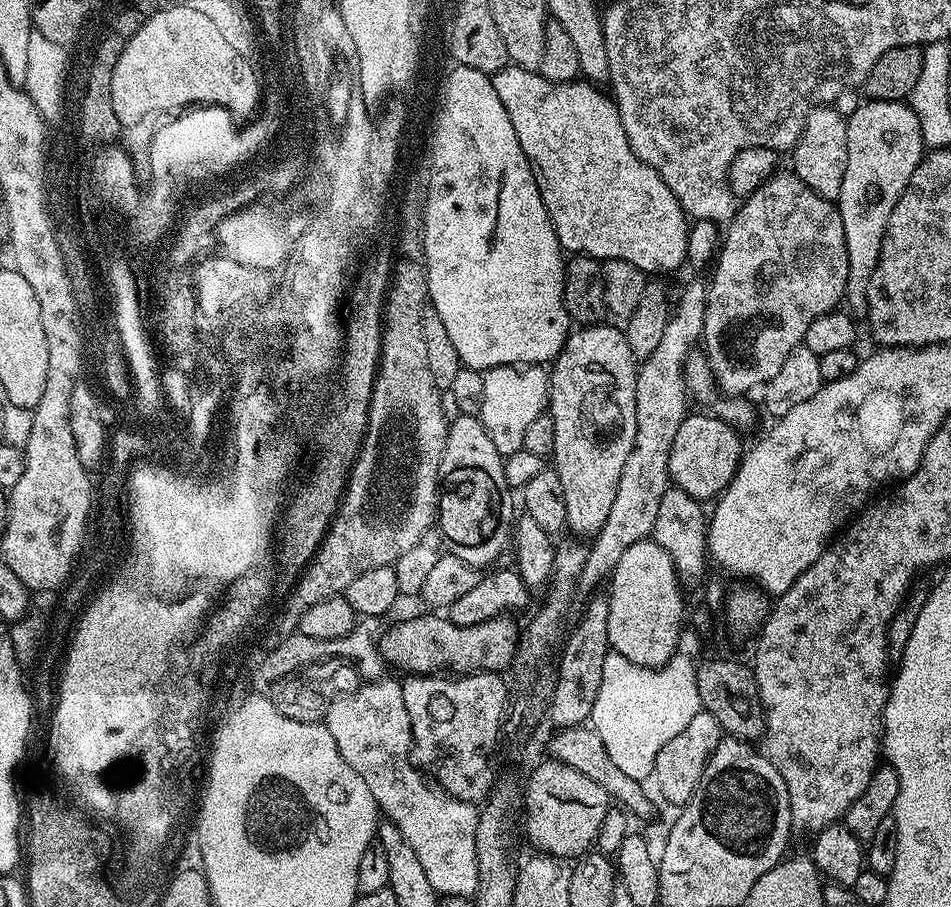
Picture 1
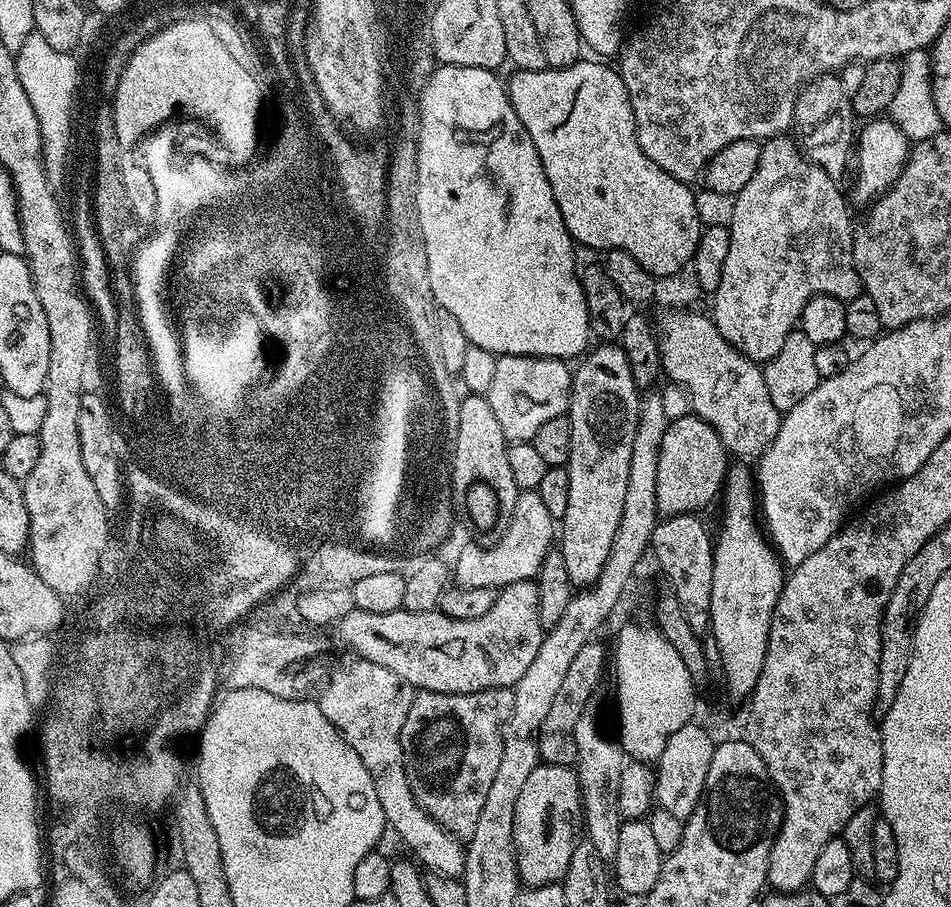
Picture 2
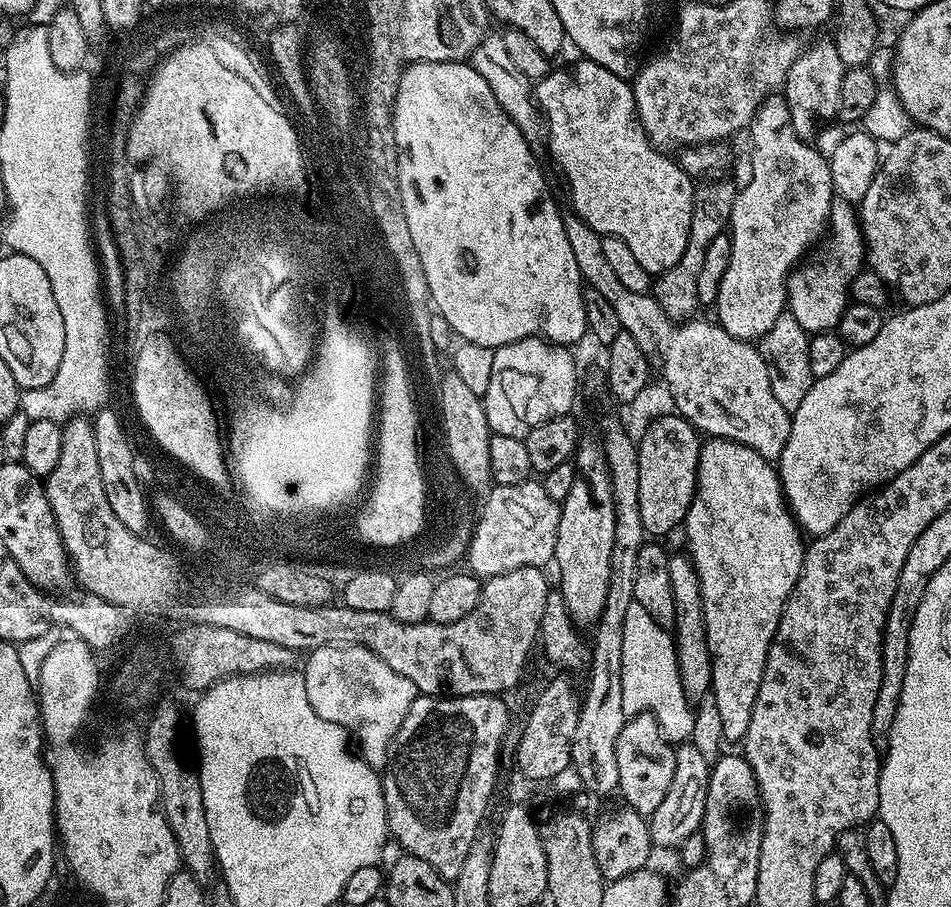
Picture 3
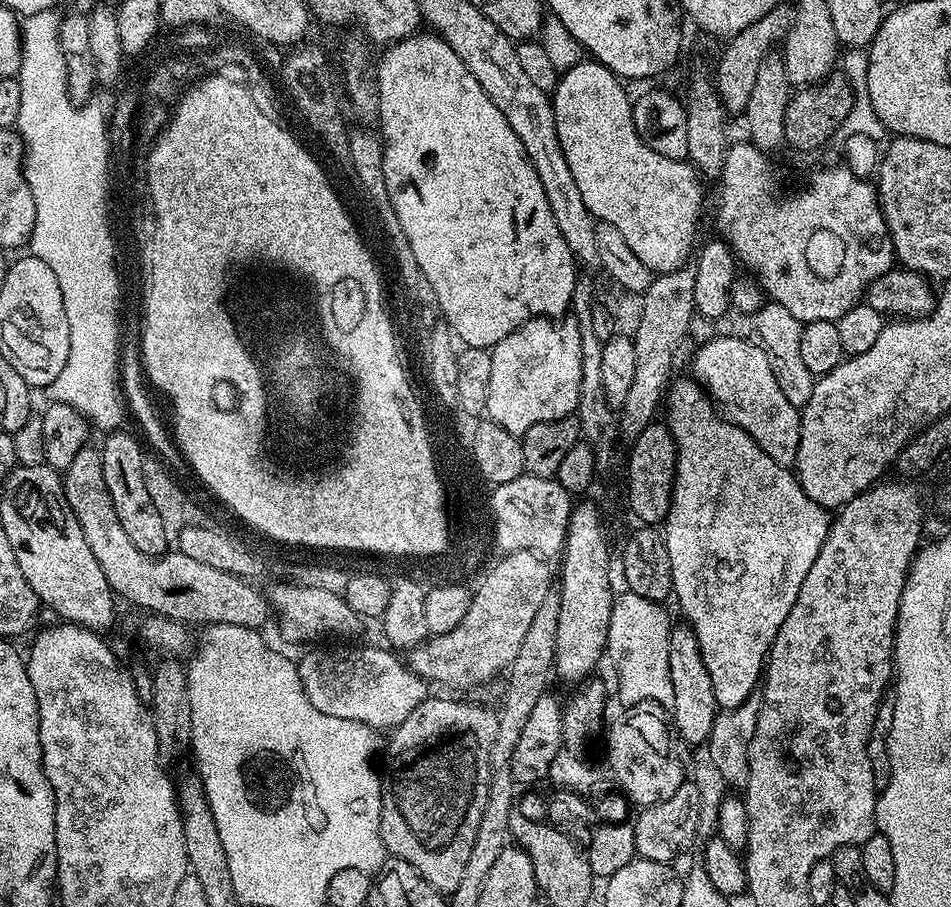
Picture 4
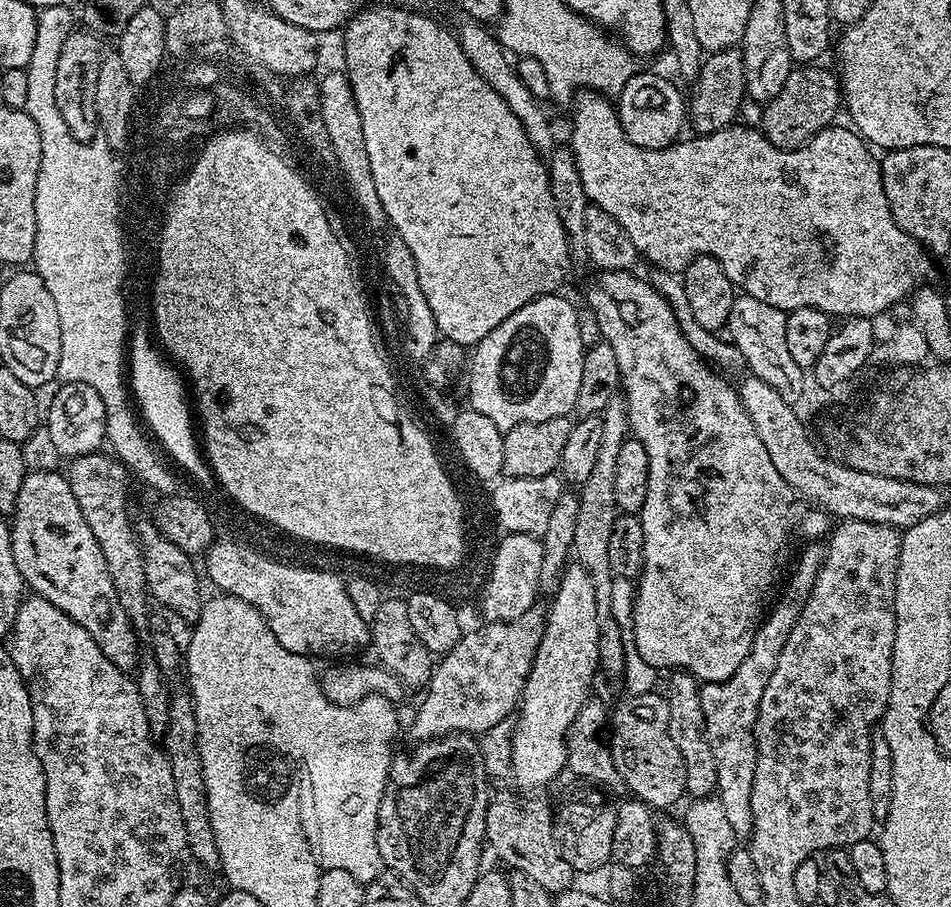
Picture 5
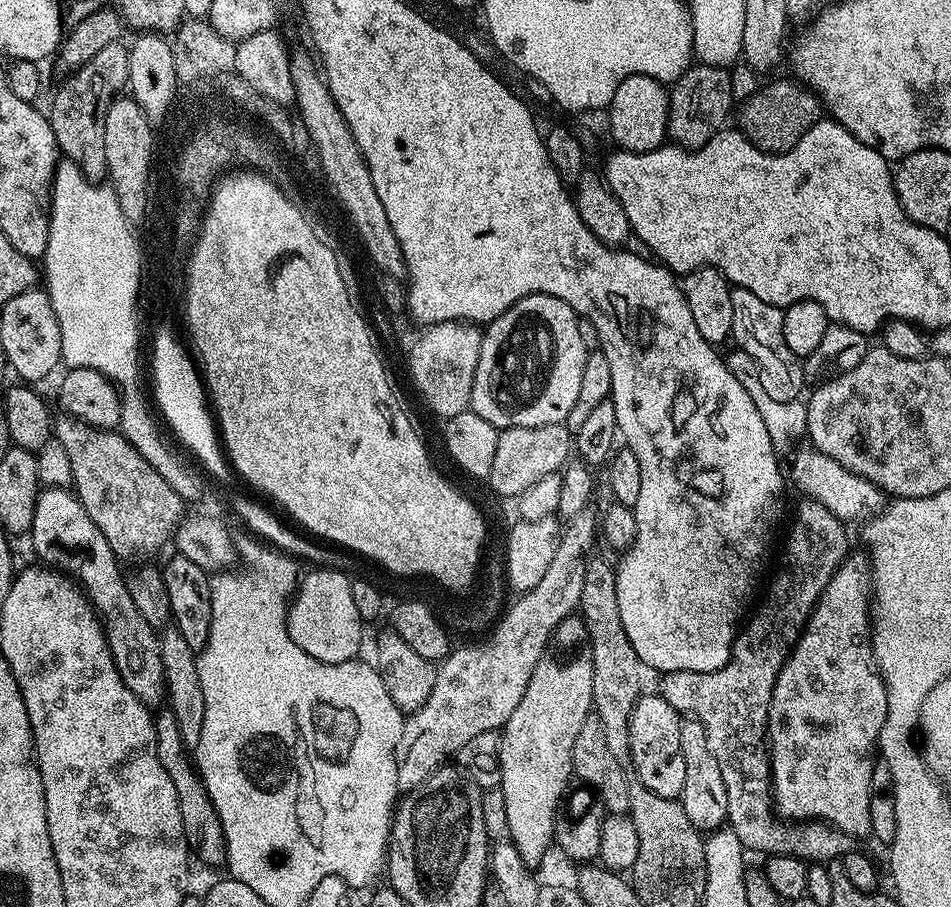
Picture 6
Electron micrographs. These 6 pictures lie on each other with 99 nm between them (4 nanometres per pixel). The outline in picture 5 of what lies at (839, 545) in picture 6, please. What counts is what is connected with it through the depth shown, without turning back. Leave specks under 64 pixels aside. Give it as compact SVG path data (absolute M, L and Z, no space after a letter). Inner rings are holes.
M812 542L799 553L782 591L780 601L771 605L770 611L760 621L760 629L754 634L754 642L750 646L750 654L729 680L717 684L701 683L702 714L704 715L704 734L710 742L710 750L714 750L714 766L718 770L715 795L722 802L722 810L726 810L726 819L734 826L737 837L744 838L752 830L752 807L750 794L754 786L754 770L756 769L756 715L762 698L762 690L766 690L766 682L770 682L770 674L778 662L778 654L782 654L782 646L786 646L786 638L790 630L794 630L794 622L798 622L798 614L802 614L802 606L806 598L810 598L810 590L818 578L818 570L824 561L825 545Z

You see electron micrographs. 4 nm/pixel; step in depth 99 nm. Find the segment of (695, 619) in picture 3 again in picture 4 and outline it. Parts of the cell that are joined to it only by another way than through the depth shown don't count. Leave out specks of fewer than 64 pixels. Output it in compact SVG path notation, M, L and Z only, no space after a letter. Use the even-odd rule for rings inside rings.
M687 623L673 627L668 634L668 657L670 658L670 686L674 686L674 702L670 709L670 720L674 732L691 746L700 746L707 741L712 723L718 711L714 698L714 682L710 682L710 674L706 671L706 662L702 662L702 654L698 646L698 638Z

